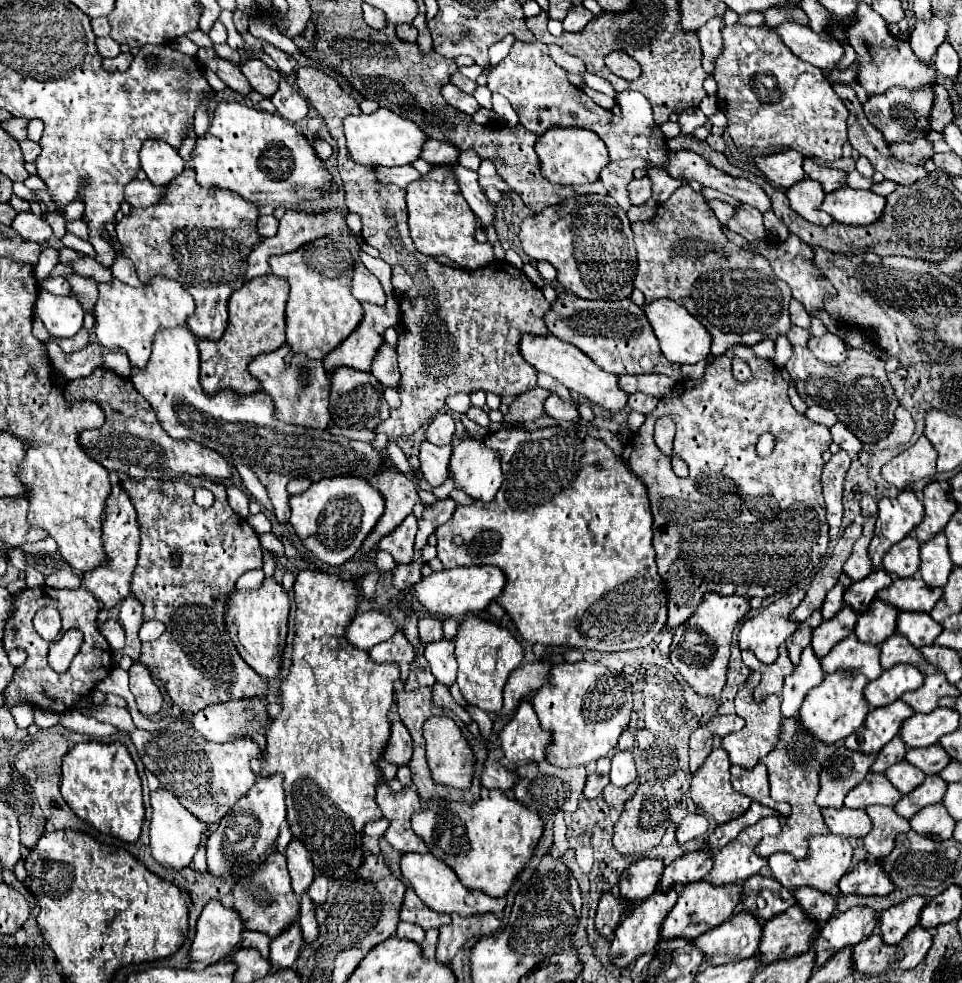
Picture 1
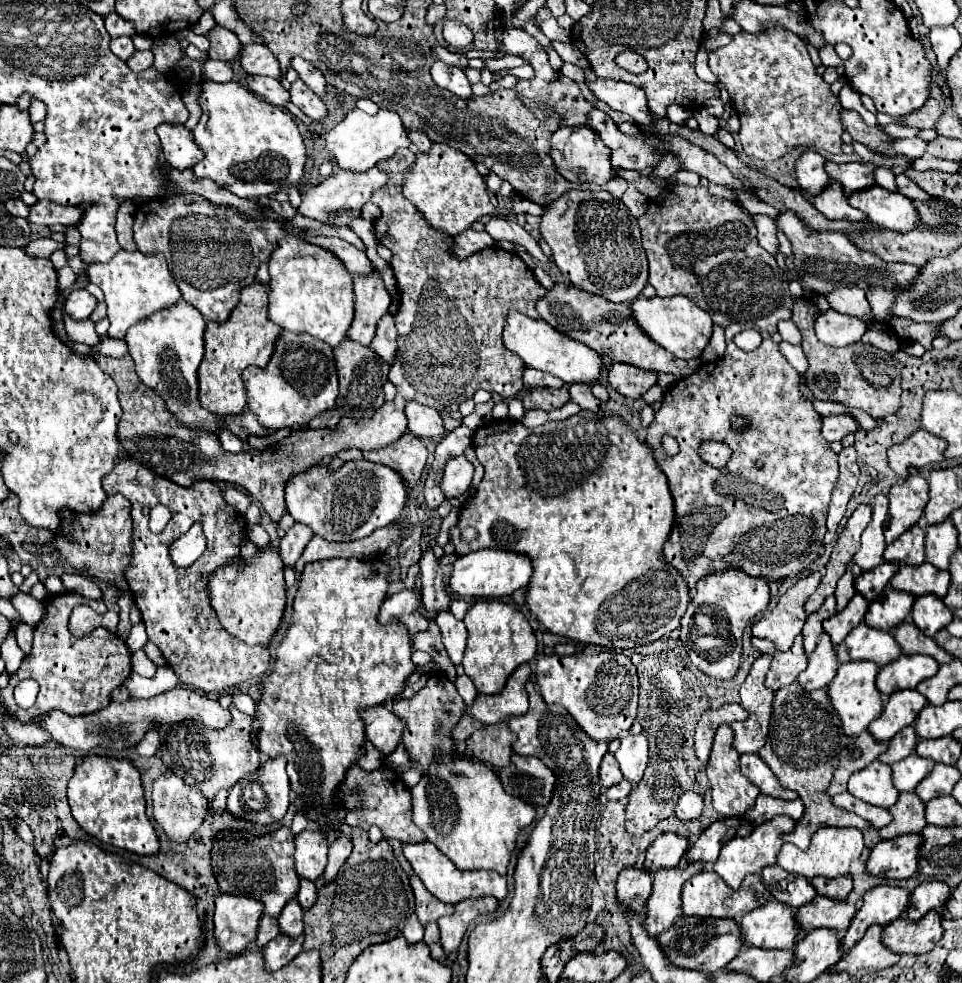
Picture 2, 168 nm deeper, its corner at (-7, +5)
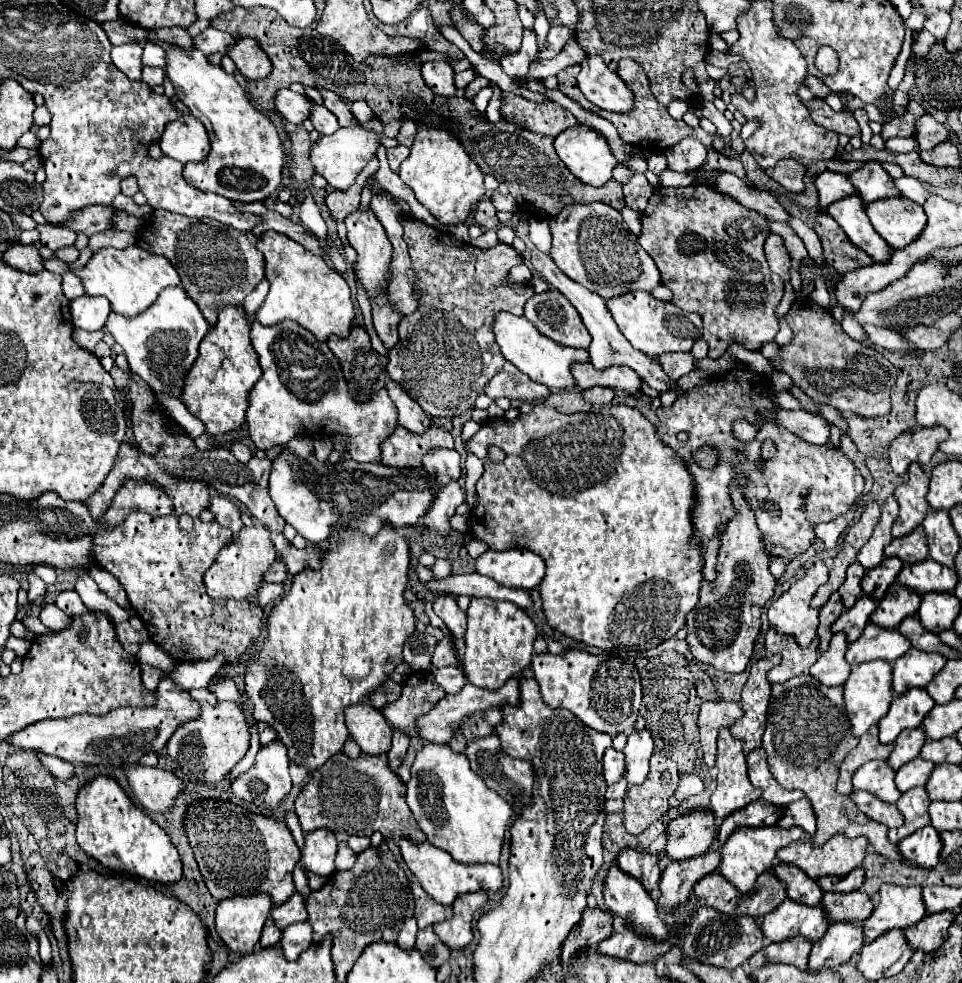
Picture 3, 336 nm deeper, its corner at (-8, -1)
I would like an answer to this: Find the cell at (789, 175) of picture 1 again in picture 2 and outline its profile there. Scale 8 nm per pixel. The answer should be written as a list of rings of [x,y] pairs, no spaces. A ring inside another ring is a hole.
[[[805,150],[795,162],[797,184],[801,190],[809,192],[811,196],[817,196],[831,180],[823,170],[823,164],[825,164],[825,158],[813,150]]]

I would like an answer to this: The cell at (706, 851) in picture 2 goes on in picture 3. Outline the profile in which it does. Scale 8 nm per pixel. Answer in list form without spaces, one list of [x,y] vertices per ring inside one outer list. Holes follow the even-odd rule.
[[[758,800],[756,804],[748,804],[748,808],[740,808],[740,812],[732,812],[718,830],[718,840],[726,842],[726,836],[730,836],[732,830],[740,826],[774,826],[780,820],[780,808],[772,808],[772,804],[764,804],[764,800]]]

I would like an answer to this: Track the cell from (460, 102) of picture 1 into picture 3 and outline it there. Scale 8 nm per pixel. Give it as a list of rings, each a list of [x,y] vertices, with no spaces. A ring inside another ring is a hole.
[[[424,62],[422,64],[422,76],[424,82],[428,84],[428,88],[432,92],[436,92],[438,96],[454,96],[456,88],[454,88],[454,70],[448,62]]]

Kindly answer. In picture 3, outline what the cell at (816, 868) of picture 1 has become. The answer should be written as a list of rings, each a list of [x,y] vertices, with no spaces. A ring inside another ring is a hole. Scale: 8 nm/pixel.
[[[836,834],[824,846],[816,846],[812,840],[798,840],[792,846],[788,844],[778,850],[778,860],[788,862],[788,864],[796,864],[812,880],[818,880],[822,876],[846,876],[848,872],[852,872],[854,868],[858,868],[862,864],[862,860],[866,856],[866,848],[868,848],[868,840],[864,836],[848,838],[844,834]]]

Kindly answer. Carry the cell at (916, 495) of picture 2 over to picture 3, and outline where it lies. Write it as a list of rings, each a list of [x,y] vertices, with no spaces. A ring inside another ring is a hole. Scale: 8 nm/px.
[[[912,464],[908,468],[908,480],[900,484],[894,492],[898,504],[900,504],[900,516],[892,526],[892,536],[900,538],[908,532],[912,532],[916,526],[922,524],[926,512],[928,512],[928,502],[926,502],[926,492],[928,492],[928,474],[918,466]]]

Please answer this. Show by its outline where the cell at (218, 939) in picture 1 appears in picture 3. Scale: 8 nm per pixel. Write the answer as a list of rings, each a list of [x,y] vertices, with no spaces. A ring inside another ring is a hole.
[[[268,894],[234,896],[218,902],[216,930],[224,944],[236,954],[250,954],[260,940],[264,922],[272,908]]]

